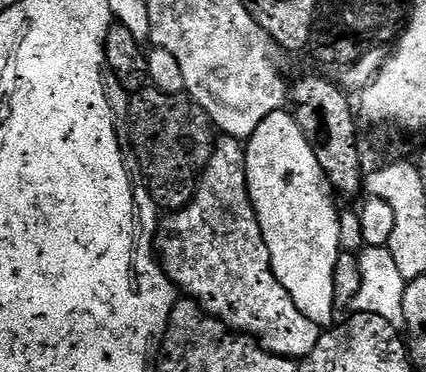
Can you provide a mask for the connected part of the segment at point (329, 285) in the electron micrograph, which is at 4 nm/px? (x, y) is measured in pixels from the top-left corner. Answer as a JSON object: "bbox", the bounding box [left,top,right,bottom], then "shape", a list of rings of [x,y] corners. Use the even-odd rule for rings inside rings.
{"bbox":[244,111,341,326],"shape":[[[287,111],[274,112],[256,125],[249,144],[247,140],[244,145],[249,196],[280,267],[285,267],[286,288],[314,322],[328,326],[337,312],[341,216],[333,205],[335,192],[321,167],[318,149],[309,145],[304,130]]]}

